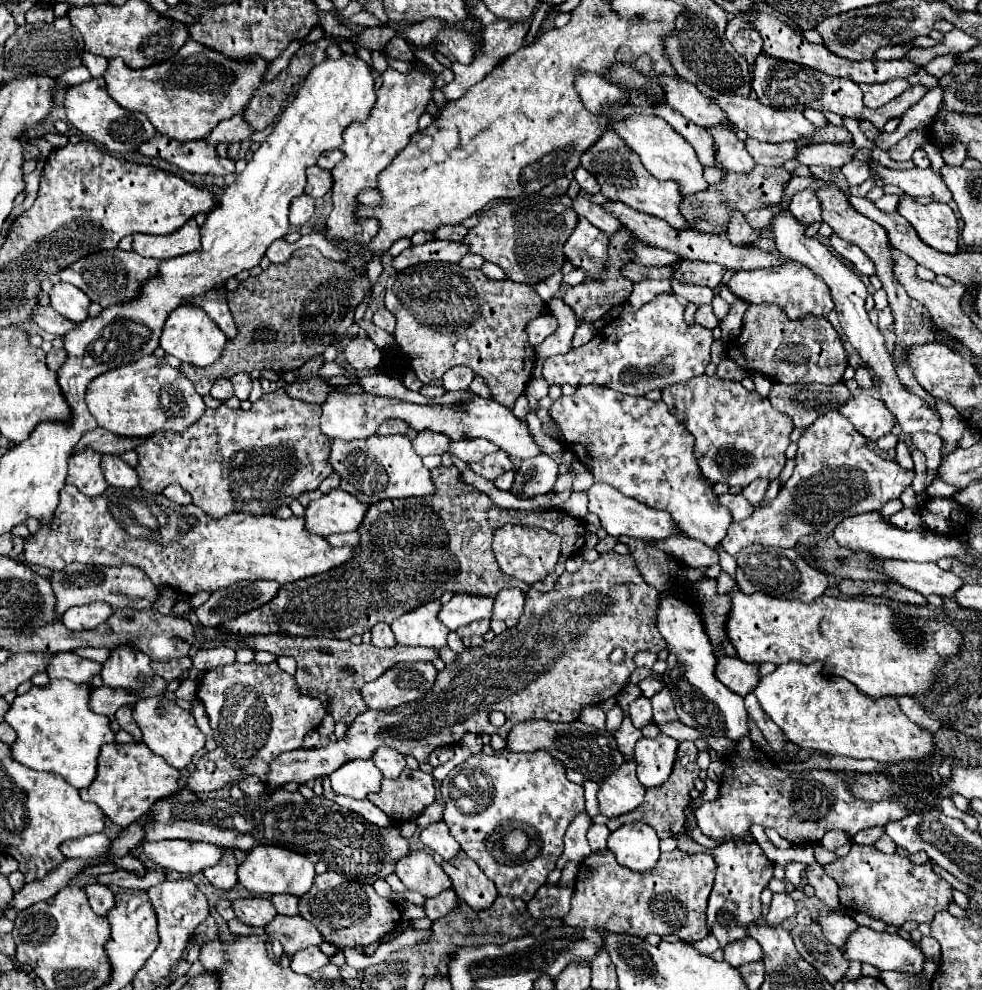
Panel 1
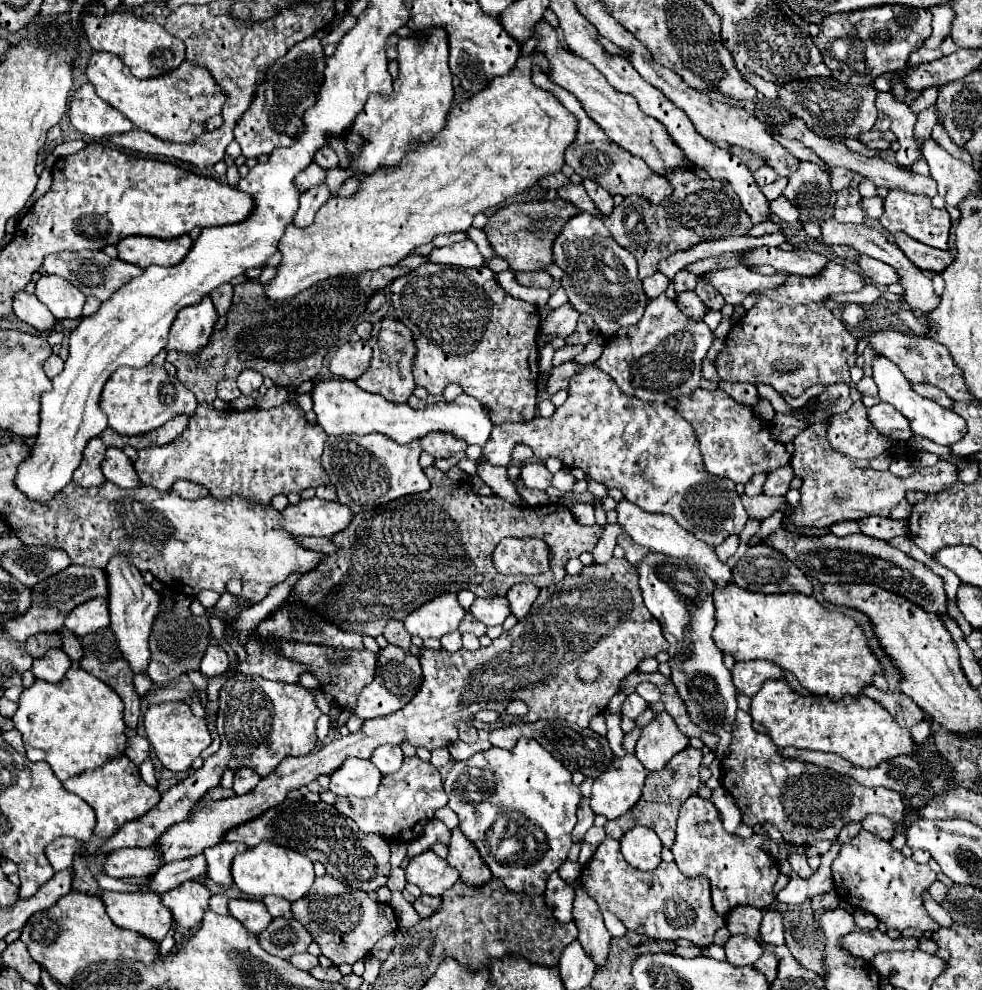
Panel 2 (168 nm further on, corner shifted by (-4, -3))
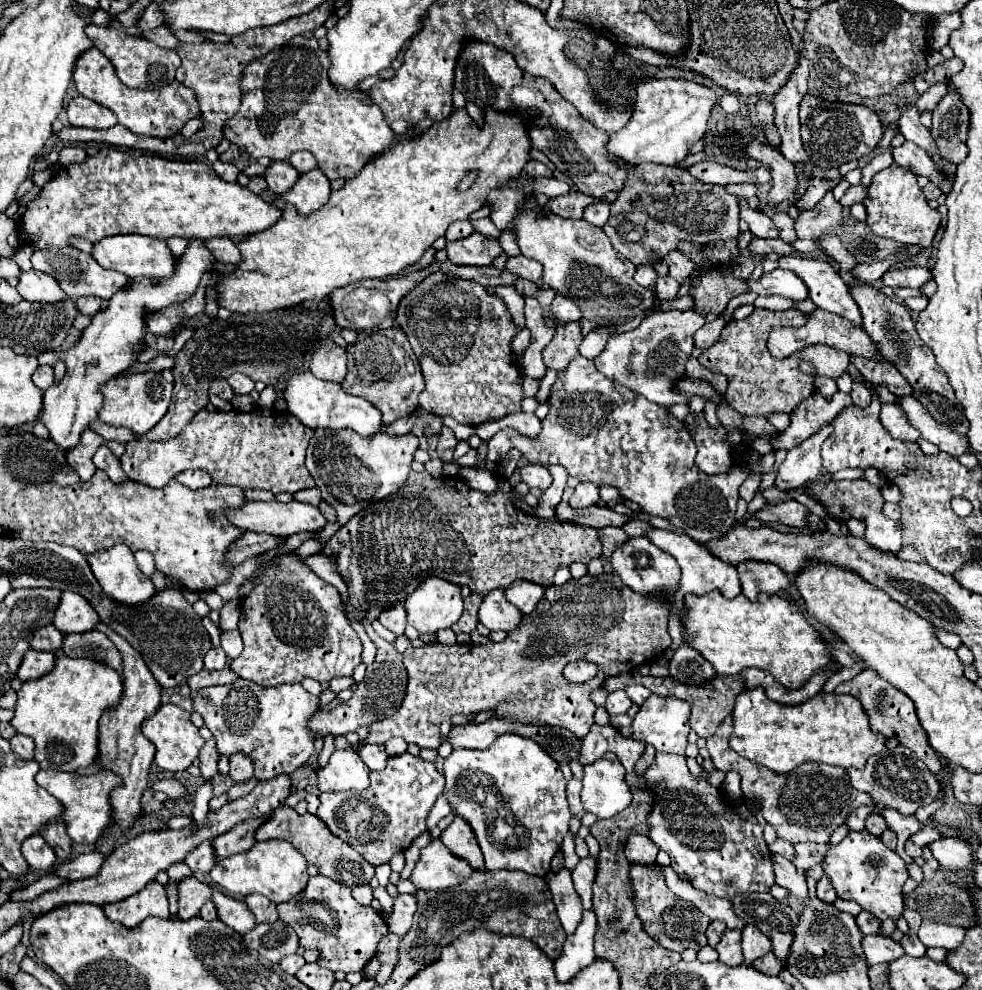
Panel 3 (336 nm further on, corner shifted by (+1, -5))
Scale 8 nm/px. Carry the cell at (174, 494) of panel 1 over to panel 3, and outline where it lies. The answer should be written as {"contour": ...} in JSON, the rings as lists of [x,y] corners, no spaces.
{"contour":[[[186,470],[186,472],[178,474],[176,480],[178,480],[180,484],[188,486],[188,488],[194,488],[194,490],[196,490],[196,488],[206,488],[206,486],[212,484],[210,474],[206,474],[204,470]]]}

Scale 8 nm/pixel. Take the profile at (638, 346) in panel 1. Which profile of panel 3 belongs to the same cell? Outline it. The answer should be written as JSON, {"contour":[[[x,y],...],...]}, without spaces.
{"contour":[[[658,300],[648,310],[642,324],[630,332],[610,336],[606,348],[600,356],[594,358],[596,368],[608,376],[612,382],[628,386],[630,390],[646,396],[650,402],[670,408],[672,404],[688,402],[686,396],[674,390],[676,382],[684,376],[684,364],[694,350],[694,332],[706,324],[704,316],[688,310],[658,310]]]}

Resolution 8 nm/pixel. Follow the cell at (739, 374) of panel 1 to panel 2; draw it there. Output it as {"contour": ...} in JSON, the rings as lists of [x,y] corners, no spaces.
{"contour":[[[719,380],[719,388],[725,390],[731,398],[735,398],[737,402],[743,402],[743,404],[749,404],[753,406],[755,400],[757,400],[757,388],[753,384],[747,384],[747,382],[739,382],[739,384],[729,384],[729,382],[723,382]]]}

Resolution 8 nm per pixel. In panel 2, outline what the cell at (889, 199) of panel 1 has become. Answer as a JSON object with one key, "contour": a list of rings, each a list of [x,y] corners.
{"contour":[[[873,196],[873,198],[863,198],[863,202],[861,202],[861,206],[863,206],[863,210],[865,210],[865,214],[869,216],[869,218],[879,218],[885,210],[883,210],[883,198],[881,196]]]}

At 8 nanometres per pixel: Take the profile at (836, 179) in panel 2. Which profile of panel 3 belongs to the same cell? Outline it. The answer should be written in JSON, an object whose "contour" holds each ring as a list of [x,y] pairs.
{"contour":[[[828,192],[814,210],[800,212],[794,220],[794,230],[798,238],[818,240],[820,236],[834,232],[834,228],[842,226],[842,206],[834,200],[832,192]]]}

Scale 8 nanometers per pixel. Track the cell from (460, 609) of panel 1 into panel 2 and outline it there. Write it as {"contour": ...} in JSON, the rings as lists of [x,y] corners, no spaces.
{"contour":[[[475,598],[469,612],[473,614],[475,620],[483,622],[485,626],[503,624],[503,620],[511,614],[505,598]]]}

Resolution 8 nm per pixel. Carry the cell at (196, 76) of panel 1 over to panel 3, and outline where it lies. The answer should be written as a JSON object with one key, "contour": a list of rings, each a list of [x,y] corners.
{"contour":[[[94,48],[80,54],[72,72],[72,80],[76,84],[76,90],[82,96],[112,110],[118,122],[128,130],[132,130],[134,134],[154,136],[154,138],[176,136],[180,134],[184,124],[196,118],[200,112],[194,90],[182,86],[180,82],[172,82],[162,90],[130,90],[122,86],[122,82],[118,82],[118,76],[114,74],[114,66],[110,66],[110,60],[100,50],[94,50]]]}

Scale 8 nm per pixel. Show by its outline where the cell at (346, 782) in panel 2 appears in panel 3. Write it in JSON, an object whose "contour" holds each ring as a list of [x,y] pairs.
{"contour":[[[352,748],[336,750],[328,764],[316,770],[320,792],[336,790],[364,790],[368,786],[368,766]]]}

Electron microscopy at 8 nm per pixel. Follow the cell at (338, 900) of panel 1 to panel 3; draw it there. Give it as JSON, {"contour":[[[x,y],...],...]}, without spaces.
{"contour":[[[316,874],[308,880],[306,888],[292,900],[278,904],[280,920],[294,928],[298,934],[298,944],[306,950],[318,950],[318,964],[336,972],[362,972],[364,966],[374,956],[374,948],[388,926],[382,916],[372,906],[358,904],[350,888]]]}

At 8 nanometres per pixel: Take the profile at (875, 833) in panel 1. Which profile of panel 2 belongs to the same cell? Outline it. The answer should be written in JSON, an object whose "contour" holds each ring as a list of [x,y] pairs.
{"contour":[[[881,814],[867,816],[861,824],[863,824],[863,830],[867,830],[867,832],[871,832],[871,834],[877,834],[877,836],[881,836],[883,840],[891,840],[891,836],[895,834],[895,824],[893,824],[889,818],[881,816]]]}

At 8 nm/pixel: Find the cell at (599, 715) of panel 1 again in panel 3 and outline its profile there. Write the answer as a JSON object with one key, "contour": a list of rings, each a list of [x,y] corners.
{"contour":[[[592,724],[590,732],[582,738],[582,746],[580,746],[580,762],[582,764],[590,764],[598,758],[602,758],[602,754],[606,752],[614,752],[620,760],[620,764],[626,768],[626,784],[630,788],[640,788],[642,784],[652,784],[650,792],[656,794],[654,796],[654,804],[652,804],[652,812],[648,814],[648,838],[664,852],[668,852],[672,866],[676,868],[676,872],[680,876],[684,876],[694,888],[706,892],[706,894],[714,894],[720,898],[728,898],[740,892],[768,892],[770,886],[774,884],[774,872],[772,872],[772,854],[762,838],[762,826],[758,824],[758,820],[754,818],[754,814],[750,814],[746,820],[740,820],[736,812],[732,812],[732,808],[728,804],[722,802],[722,794],[716,792],[716,788],[708,782],[708,774],[706,770],[702,770],[700,776],[692,776],[688,766],[686,766],[686,758],[678,756],[678,754],[656,754],[654,764],[646,770],[644,776],[636,776],[634,774],[634,764],[636,760],[644,754],[646,744],[634,740],[632,736],[622,736],[620,730],[616,730],[614,726],[606,724]]]}

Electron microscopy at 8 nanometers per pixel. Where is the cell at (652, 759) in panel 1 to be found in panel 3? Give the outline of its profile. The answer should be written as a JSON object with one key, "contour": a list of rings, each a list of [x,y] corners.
{"contour":[[[650,694],[646,702],[640,706],[640,712],[632,720],[634,738],[644,740],[646,744],[652,744],[656,752],[668,752],[668,754],[684,754],[686,750],[686,736],[690,732],[688,726],[690,718],[690,704],[680,702],[680,698],[662,698],[656,694]]]}

